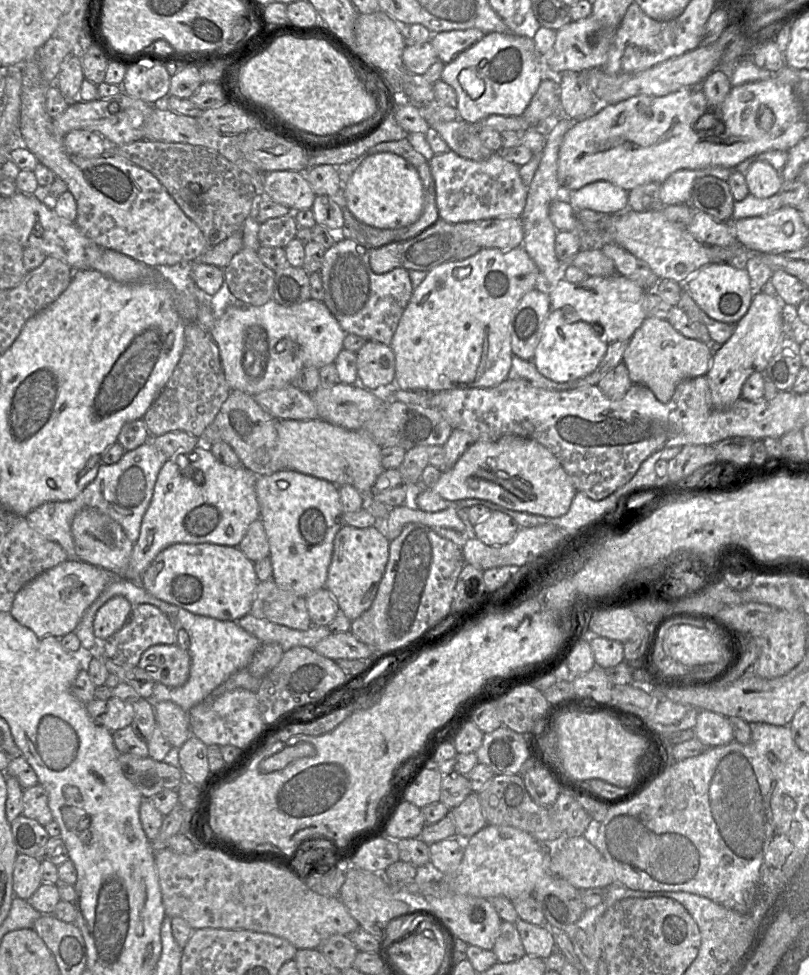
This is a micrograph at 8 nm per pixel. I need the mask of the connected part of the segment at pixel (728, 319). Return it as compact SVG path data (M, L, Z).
M711 262L683 282L695 303L711 319L723 323L736 324L747 313L753 290L746 268L740 263Z

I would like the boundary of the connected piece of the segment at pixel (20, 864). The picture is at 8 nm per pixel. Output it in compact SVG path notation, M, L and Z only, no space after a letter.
M17 854L13 869L15 896L29 901L41 883L41 861L25 854Z

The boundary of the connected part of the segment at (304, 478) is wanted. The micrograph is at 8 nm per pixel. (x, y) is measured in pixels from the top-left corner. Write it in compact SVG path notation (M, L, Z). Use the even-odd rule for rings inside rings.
M282 469L269 475L258 475L255 490L260 519L270 547L271 578L281 589L302 597L325 587L332 558L334 537L344 524L342 521L344 511L340 502L339 487L308 474L292 469Z

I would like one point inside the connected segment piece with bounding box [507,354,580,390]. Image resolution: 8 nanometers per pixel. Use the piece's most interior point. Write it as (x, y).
(520, 369)

